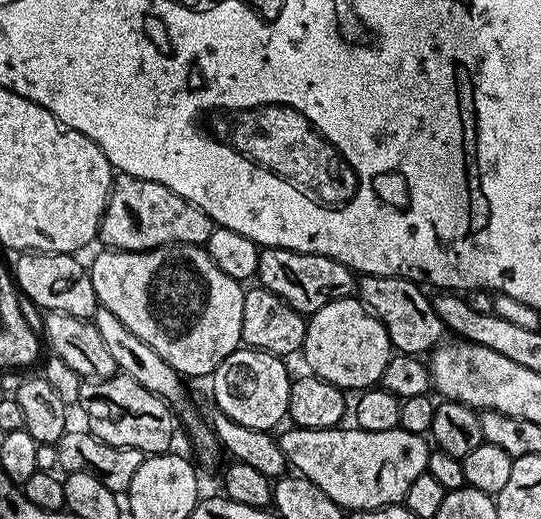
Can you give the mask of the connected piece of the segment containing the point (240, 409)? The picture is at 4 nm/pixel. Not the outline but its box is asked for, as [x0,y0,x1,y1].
[211,349,291,432]

